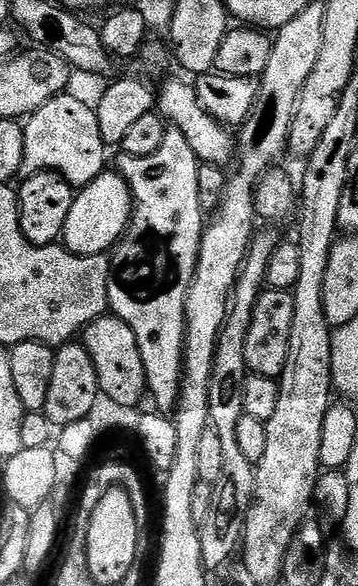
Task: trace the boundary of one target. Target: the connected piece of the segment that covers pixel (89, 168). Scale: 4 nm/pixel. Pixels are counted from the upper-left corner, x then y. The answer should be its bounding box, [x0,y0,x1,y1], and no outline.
[22,95,108,185]

